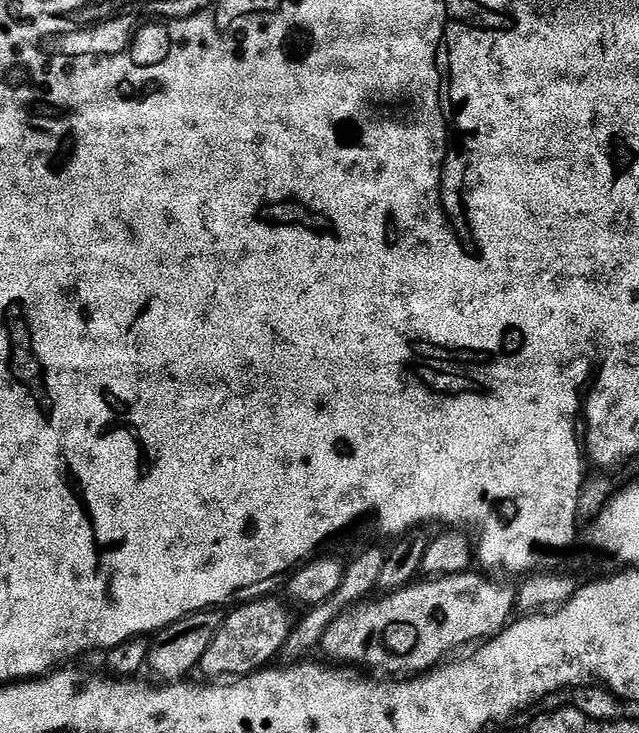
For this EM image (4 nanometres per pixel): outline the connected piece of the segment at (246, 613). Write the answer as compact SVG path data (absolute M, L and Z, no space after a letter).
M269 594L258 600L250 600L241 603L232 613L224 616L222 626L218 630L218 634L214 634L214 642L210 642L210 650L206 650L206 654L202 654L202 662L199 666L201 673L205 672L208 678L239 678L242 676L251 676L254 672L259 672L265 666L271 665L272 660L278 657L284 651L284 643L290 638L294 627L294 616L292 620L293 609L289 607L283 599L275 600L275 595Z

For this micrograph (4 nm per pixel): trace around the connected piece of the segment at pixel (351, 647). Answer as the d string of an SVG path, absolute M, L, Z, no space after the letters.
M476 570L437 575L435 578L413 582L406 588L399 588L397 592L381 595L381 600L372 598L367 602L354 604L341 616L336 616L334 622L330 622L324 637L320 639L319 651L325 652L329 661L339 662L344 666L359 666L364 670L372 667L373 673L387 674L392 678L411 678L423 674L437 667L447 657L444 656L447 652L452 652L463 644L475 645L477 642L491 640L503 628L508 627L516 608L517 589L507 588L496 580L499 579Z

